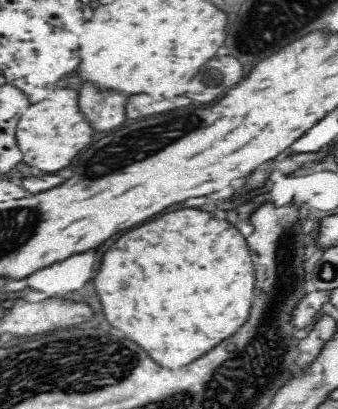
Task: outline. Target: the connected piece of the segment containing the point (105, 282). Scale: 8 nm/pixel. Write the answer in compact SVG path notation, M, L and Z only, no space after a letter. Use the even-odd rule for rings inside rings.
M179 209L179 211L169 211L165 215L159 215L155 221L149 221L149 223L145 223L145 225L125 233L123 237L119 237L105 251L101 267L99 267L99 273L93 279L93 283L95 283L95 291L97 291L99 299L101 299L103 313L107 317L107 321L113 327L121 329L127 339L139 343L155 359L155 363L159 363L161 367L175 369L175 367L183 367L183 365L195 361L197 357L205 355L217 343L221 343L223 339L227 339L233 333L237 333L237 329L247 321L249 311L251 311L251 301L253 301L253 289L255 289L255 271L253 271L253 261L251 261L251 253L249 253L249 247L245 243L245 237L239 233L237 227L233 227L229 221L217 219L211 213L201 211L201 209Z

